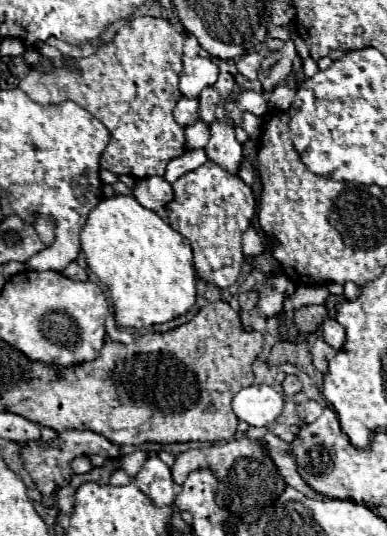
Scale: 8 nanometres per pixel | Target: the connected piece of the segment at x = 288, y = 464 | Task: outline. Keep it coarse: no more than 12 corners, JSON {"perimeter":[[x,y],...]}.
{"perimeter":[[273,433],[263,437],[289,487],[309,499],[329,501],[301,479],[291,445]]}

